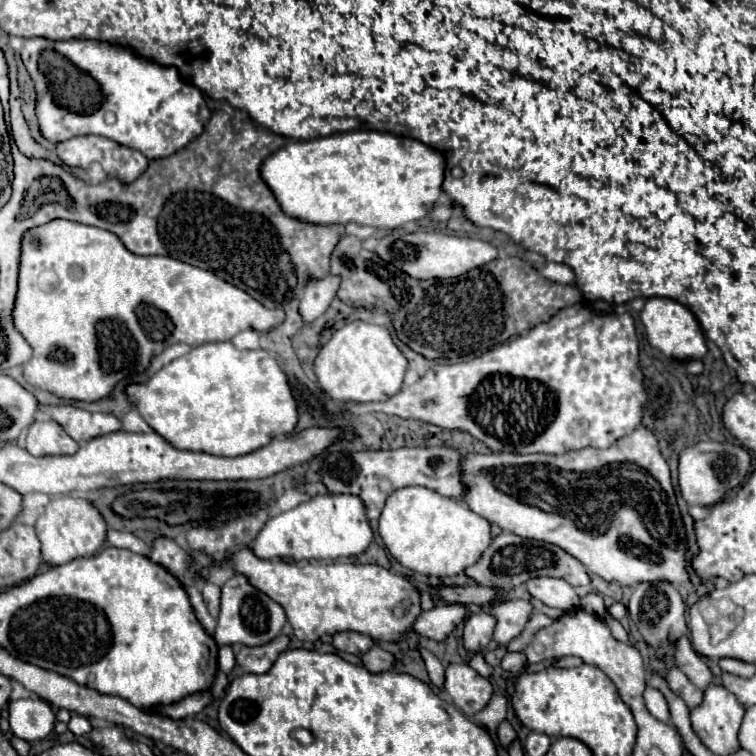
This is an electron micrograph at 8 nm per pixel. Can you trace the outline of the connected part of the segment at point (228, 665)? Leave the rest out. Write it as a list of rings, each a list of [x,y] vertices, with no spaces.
[[[220,647],[220,653],[218,653],[218,667],[224,671],[224,673],[230,673],[232,667],[234,667],[234,653],[230,647]]]

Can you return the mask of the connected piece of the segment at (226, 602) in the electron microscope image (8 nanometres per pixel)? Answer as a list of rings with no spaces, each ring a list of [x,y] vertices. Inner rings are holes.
[[[234,575],[222,587],[222,607],[220,607],[218,627],[212,637],[216,639],[218,645],[242,643],[246,647],[258,647],[276,639],[284,623],[286,623],[286,613],[276,601],[272,601],[270,597],[264,597],[256,587],[248,583],[244,575]]]

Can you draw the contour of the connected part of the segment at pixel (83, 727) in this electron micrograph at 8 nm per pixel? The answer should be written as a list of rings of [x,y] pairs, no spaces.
[[[72,713],[72,719],[70,719],[70,723],[68,723],[68,729],[70,729],[74,735],[86,735],[86,733],[90,733],[92,725],[90,725],[90,721],[88,721],[86,717],[82,717],[82,715],[78,715],[78,713]]]

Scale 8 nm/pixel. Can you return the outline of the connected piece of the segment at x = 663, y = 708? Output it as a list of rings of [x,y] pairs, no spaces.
[[[646,687],[646,691],[644,691],[644,701],[646,701],[646,707],[648,707],[648,711],[656,717],[656,719],[660,719],[660,721],[668,721],[670,719],[670,711],[668,711],[668,703],[666,703],[666,699],[664,699],[664,695],[658,691],[658,689],[654,689],[654,687]]]

